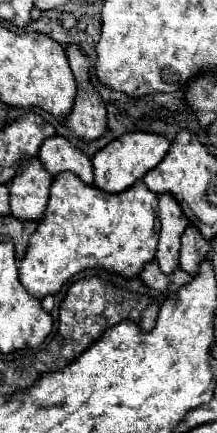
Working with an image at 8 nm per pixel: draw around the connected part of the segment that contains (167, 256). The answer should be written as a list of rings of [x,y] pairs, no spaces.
[[[169,195],[159,197],[159,219],[161,219],[161,231],[159,231],[159,247],[155,259],[163,273],[173,273],[179,267],[177,263],[179,241],[189,221],[185,219],[177,201],[171,199]]]

